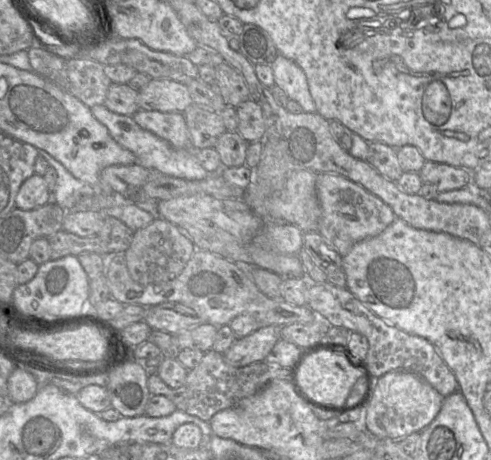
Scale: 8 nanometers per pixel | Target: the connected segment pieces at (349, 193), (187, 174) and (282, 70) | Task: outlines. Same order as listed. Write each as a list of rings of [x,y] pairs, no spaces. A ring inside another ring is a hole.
[[[318,173],[316,193],[321,209],[317,232],[344,257],[358,242],[377,236],[396,218],[393,210],[362,186],[337,173]]]
[[[103,104],[91,107],[91,112],[99,122],[108,128],[112,138],[123,148],[130,150],[136,156],[136,163],[144,168],[186,180],[203,180],[209,176],[196,158],[194,149],[175,148],[154,133],[142,129],[132,116],[114,113]]]
[[[278,54],[271,63],[274,81],[290,99],[297,101],[304,112],[316,112],[304,71],[292,60]]]

